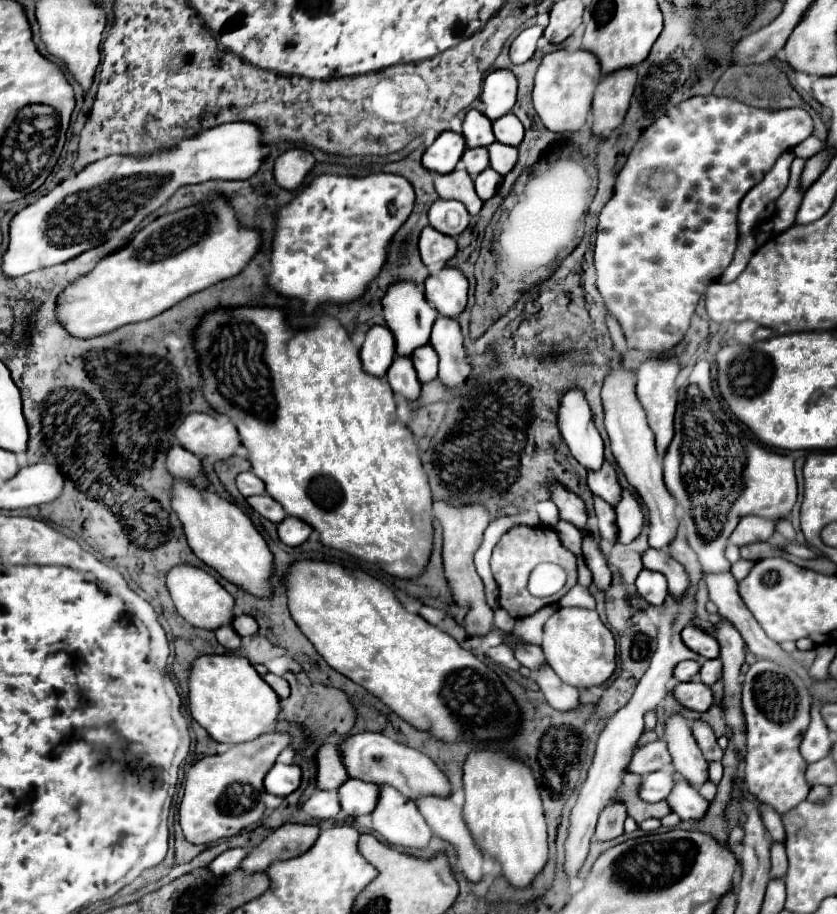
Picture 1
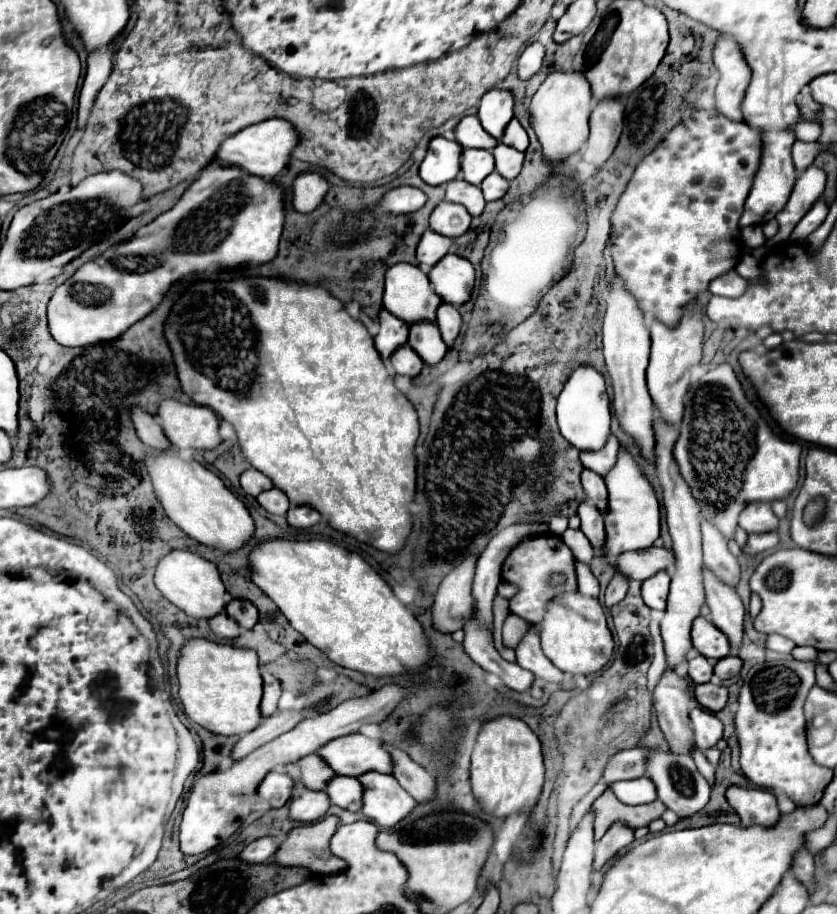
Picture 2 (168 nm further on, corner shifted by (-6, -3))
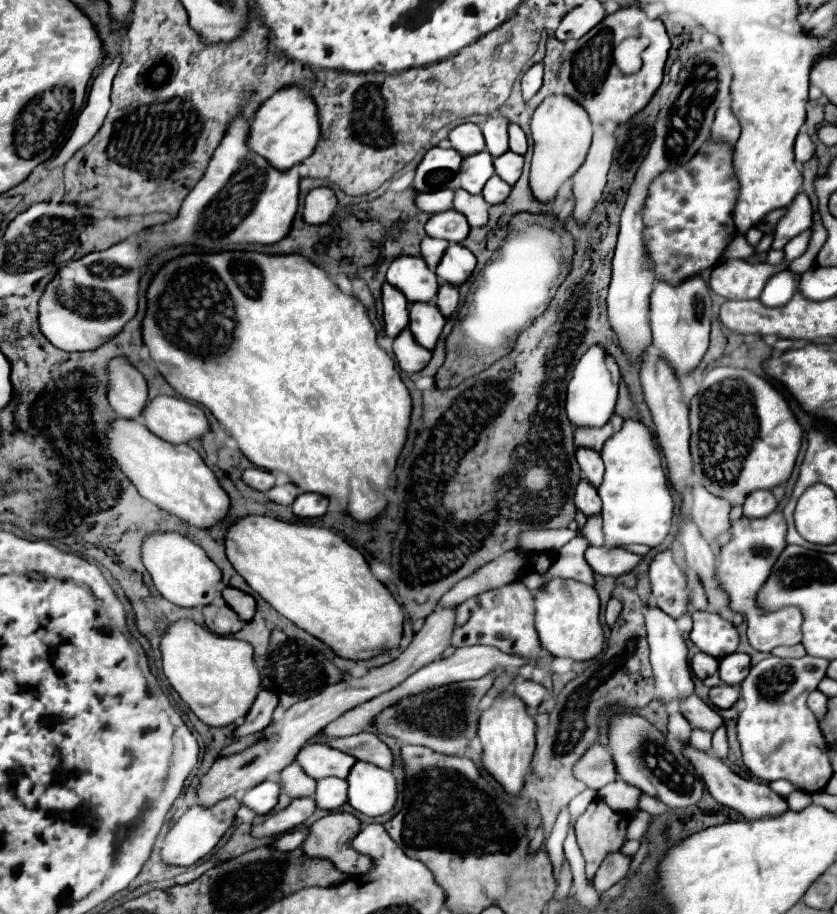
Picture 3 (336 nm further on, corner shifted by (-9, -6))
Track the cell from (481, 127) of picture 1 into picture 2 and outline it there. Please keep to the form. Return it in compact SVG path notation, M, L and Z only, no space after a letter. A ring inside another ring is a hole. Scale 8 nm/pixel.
M465 116L457 126L455 126L455 140L463 146L463 148L485 148L491 150L493 146L497 146L497 140L491 138L477 116Z

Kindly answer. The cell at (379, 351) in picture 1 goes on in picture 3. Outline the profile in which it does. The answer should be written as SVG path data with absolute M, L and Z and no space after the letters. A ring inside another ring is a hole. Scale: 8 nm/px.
M384 283L382 287L382 305L384 305L384 331L388 337L400 335L408 327L408 303L404 301L404 295L398 289L392 289L392 285Z

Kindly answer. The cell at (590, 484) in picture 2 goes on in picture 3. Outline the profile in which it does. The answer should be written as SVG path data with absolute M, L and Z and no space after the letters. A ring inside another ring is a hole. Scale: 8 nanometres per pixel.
M578 449L576 451L576 459L578 465L582 469L582 477L592 485L592 487L600 487L602 477L604 477L604 463L600 459L598 453L592 453L590 449Z

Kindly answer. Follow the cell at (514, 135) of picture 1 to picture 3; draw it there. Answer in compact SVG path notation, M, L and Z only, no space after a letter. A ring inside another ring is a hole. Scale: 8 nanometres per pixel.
M510 123L508 127L508 135L510 135L510 151L518 153L518 155L524 155L526 153L526 135L524 131L516 125L516 123Z

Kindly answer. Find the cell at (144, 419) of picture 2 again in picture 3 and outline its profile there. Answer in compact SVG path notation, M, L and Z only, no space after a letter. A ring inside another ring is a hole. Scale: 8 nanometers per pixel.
M124 357L108 365L108 401L116 413L124 419L136 419L144 413L148 403L148 391L144 377L124 361Z

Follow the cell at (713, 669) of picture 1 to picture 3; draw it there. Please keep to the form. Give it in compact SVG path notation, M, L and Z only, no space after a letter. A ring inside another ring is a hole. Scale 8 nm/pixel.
M732 653L720 661L720 679L728 685L740 683L750 669L750 657L746 653Z

